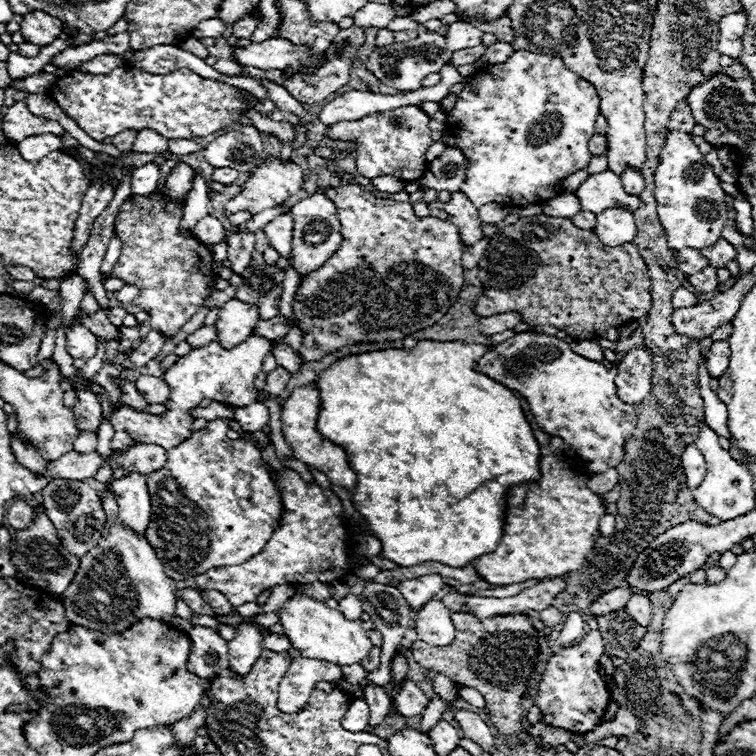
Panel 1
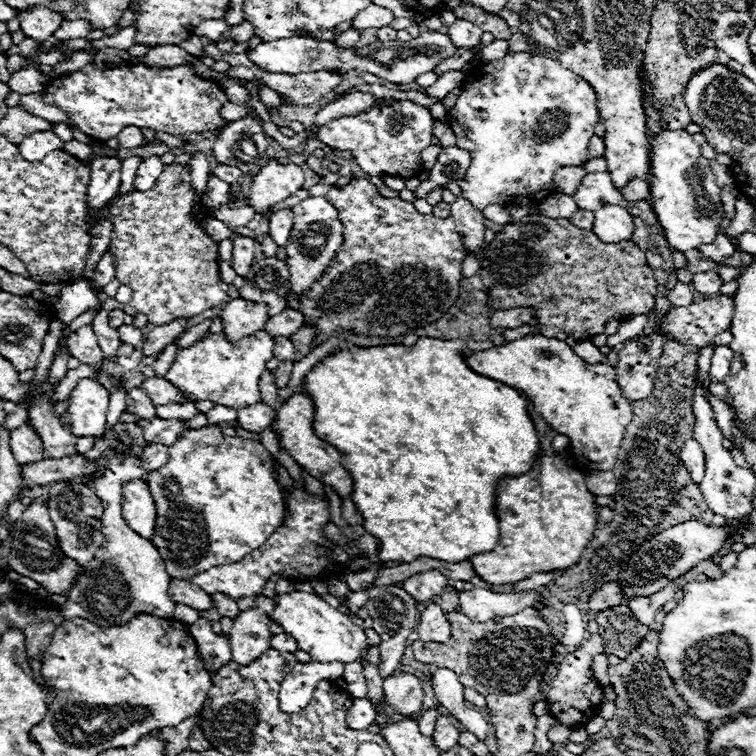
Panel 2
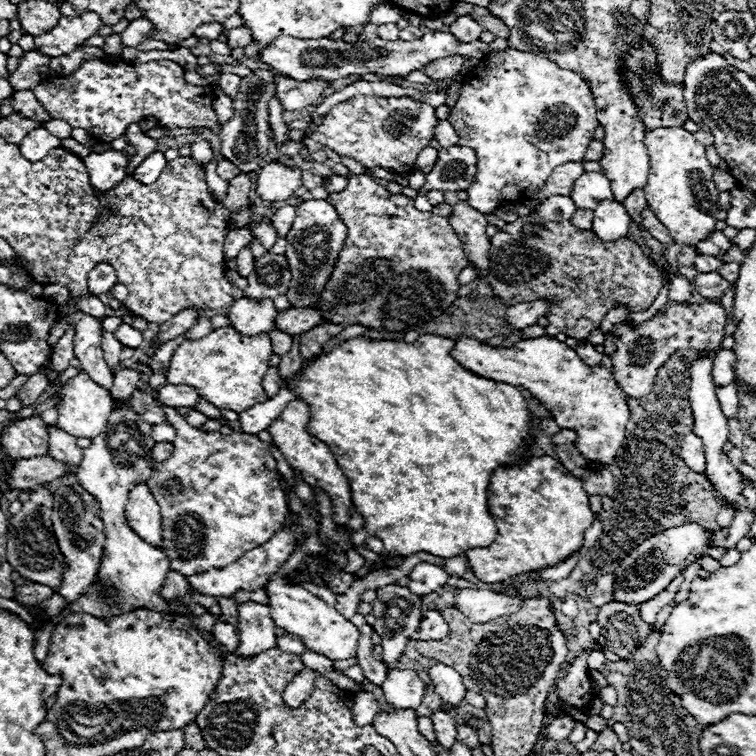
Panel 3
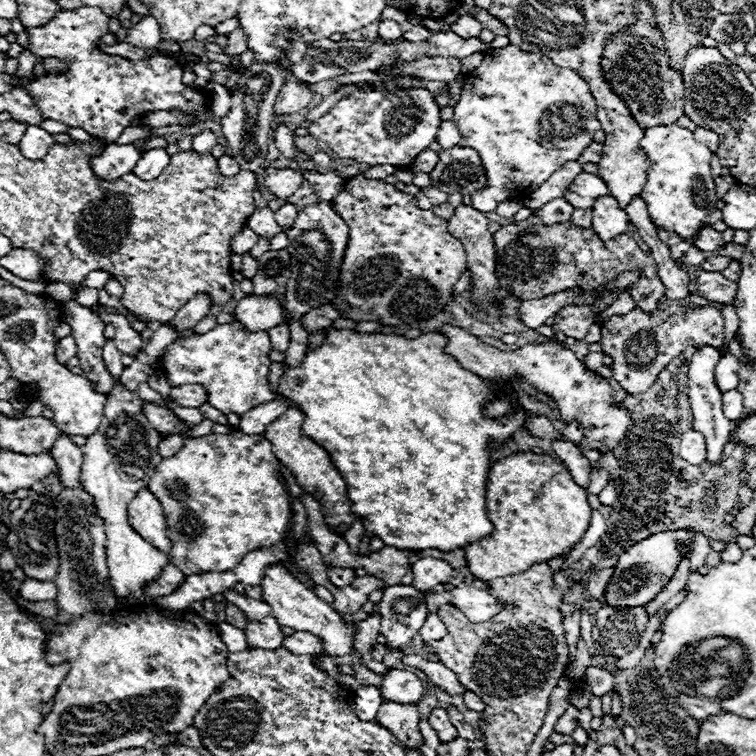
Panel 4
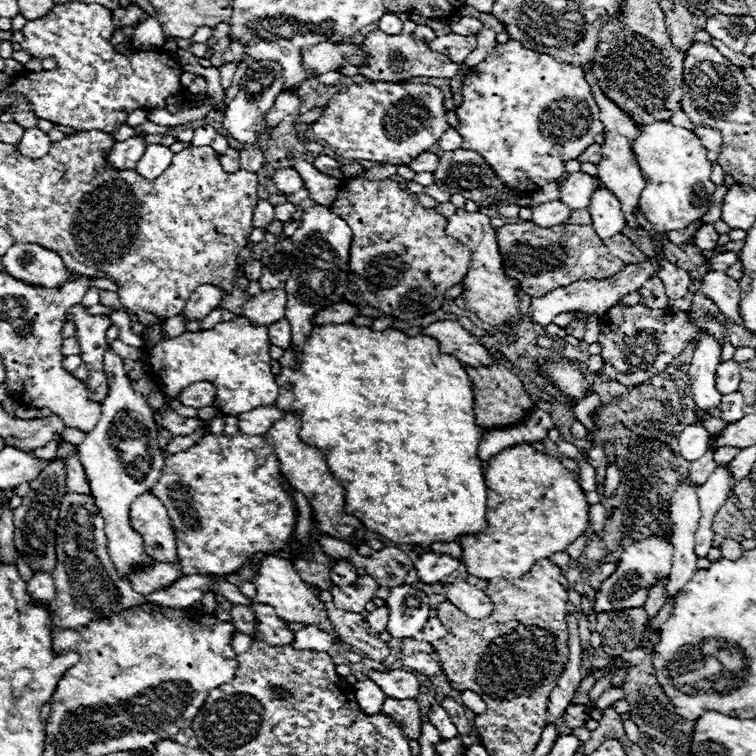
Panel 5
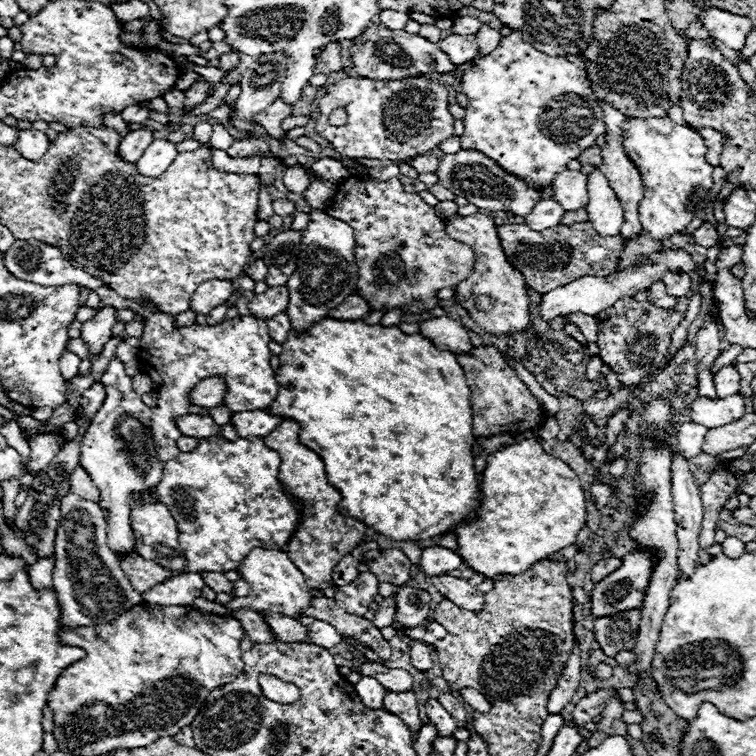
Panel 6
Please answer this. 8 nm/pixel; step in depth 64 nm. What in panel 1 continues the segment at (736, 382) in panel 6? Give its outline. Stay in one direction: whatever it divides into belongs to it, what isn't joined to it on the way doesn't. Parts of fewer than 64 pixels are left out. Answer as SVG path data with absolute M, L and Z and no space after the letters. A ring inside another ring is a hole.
M718 340L712 344L708 356L706 356L706 368L712 378L722 376L722 372L728 368L728 358L730 358L730 344L728 340Z

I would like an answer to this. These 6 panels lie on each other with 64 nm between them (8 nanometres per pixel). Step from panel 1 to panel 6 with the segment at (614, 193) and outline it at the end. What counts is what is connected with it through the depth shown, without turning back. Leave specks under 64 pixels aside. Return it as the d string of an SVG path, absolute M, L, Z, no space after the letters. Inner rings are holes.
M564 170L554 176L552 182L554 200L562 204L564 210L586 208L588 204L588 176L576 170Z

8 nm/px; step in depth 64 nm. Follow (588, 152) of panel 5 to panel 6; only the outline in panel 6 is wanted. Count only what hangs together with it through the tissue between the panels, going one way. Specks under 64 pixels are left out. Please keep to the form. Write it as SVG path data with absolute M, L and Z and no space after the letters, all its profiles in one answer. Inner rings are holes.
M590 146L586 148L580 156L578 156L578 162L582 164L592 164L592 166L598 166L600 164L600 146Z

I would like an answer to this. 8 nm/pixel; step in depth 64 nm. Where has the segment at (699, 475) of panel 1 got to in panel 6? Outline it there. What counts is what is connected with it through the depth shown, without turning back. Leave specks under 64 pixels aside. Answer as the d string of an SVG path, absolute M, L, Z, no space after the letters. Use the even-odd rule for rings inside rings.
M686 422L680 426L676 440L678 440L678 448L684 452L686 458L694 458L698 454L702 454L702 444L704 444L704 436L706 436L708 428L694 424L694 422Z

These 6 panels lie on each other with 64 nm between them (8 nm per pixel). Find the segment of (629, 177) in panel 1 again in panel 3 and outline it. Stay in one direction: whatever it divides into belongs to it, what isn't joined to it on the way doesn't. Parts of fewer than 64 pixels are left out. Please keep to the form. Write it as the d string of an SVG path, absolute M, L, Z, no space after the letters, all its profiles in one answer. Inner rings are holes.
M634 188L634 192L630 192L630 196L626 196L626 200L624 200L622 204L624 204L626 210L630 212L632 220L640 222L638 212L646 206L646 194L644 194L644 188Z

